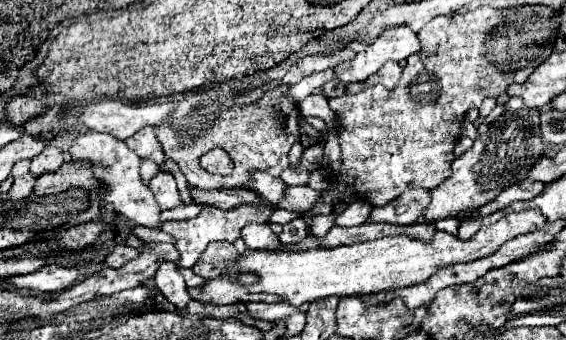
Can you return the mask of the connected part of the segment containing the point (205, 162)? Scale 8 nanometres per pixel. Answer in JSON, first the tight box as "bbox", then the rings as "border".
{"bbox":[200,149,231,175],"border":[[[213,149],[200,158],[200,165],[205,171],[215,175],[229,175],[231,173],[231,159],[223,149]]]}

